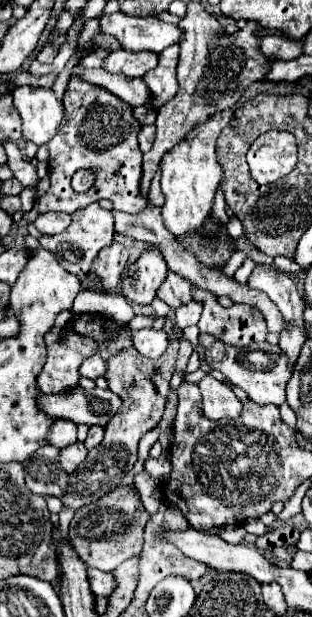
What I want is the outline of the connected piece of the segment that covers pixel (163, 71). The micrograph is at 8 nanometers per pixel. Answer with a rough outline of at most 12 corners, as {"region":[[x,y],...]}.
{"region":[[180,45],[162,51],[158,67],[142,79],[150,87],[148,109],[158,111],[178,91]]}

